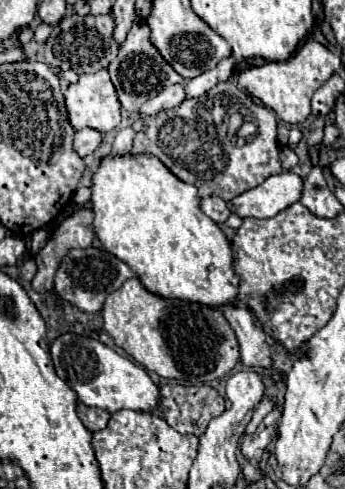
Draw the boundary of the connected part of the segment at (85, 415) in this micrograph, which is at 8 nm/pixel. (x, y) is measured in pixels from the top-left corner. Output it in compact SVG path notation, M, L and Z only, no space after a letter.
M82 402L78 404L78 418L82 420L82 424L90 430L90 432L98 432L98 430L104 430L104 426L108 424L110 420L110 414L106 410L100 410L100 408L90 408L90 406L84 406Z

